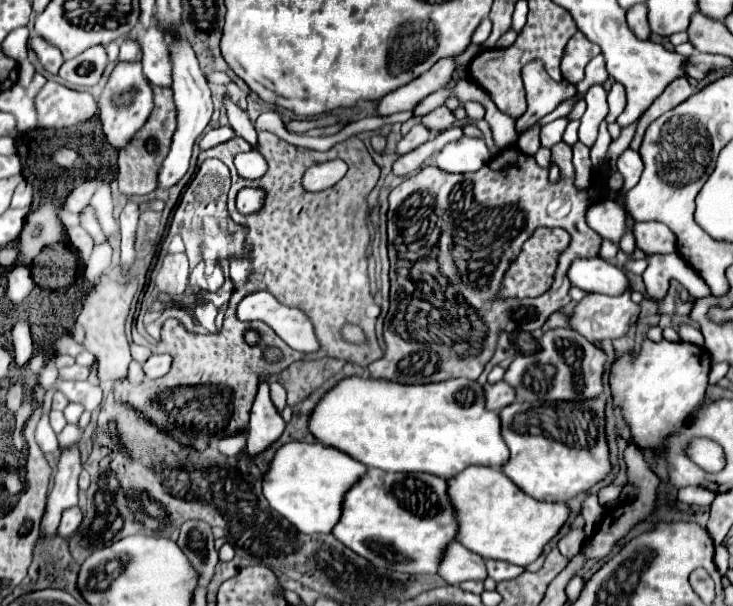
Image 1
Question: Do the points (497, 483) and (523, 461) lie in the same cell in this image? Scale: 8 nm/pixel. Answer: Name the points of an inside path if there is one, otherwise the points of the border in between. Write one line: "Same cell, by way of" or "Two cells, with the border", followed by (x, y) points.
Two cells, with the border (502, 469), (502, 472), (520, 490), (529, 494), (532, 498), (543, 500), (544, 502), (566, 503)

